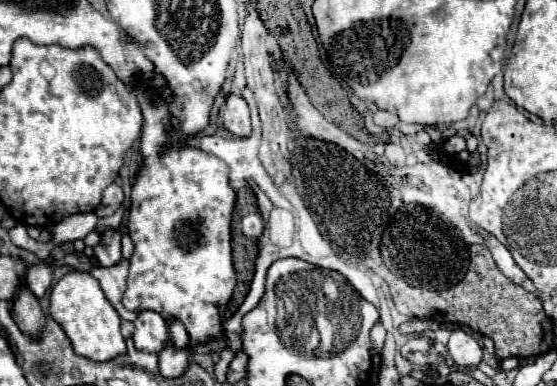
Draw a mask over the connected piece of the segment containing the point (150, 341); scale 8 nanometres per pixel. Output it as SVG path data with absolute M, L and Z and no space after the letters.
M139 311L133 327L133 343L143 353L159 353L169 337L165 319L155 311Z

